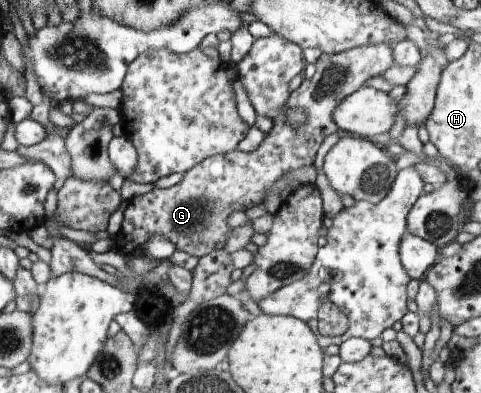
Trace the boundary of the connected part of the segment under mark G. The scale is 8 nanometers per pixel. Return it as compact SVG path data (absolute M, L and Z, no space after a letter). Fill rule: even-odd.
M378 44L352 48L333 56L322 54L315 63L314 75L307 80L303 79L301 85L291 91L287 100L287 110L305 110L307 120L301 126L285 127L284 114L279 114L272 118L273 128L255 151L244 153L235 150L206 158L184 173L178 185L168 189L155 187L146 194L132 198L123 208L122 228L114 239L116 247L125 250L133 245L135 256L151 261L153 258L149 258L145 254L147 250L143 249L150 236L164 236L177 250L198 258L215 249L223 249L231 234L231 228L227 225L228 214L234 210L246 211L261 205L265 194L285 172L314 166L315 154L323 140L338 130L333 120L335 108L347 96L363 87L369 78L382 76L394 65L392 47L393 44Z

